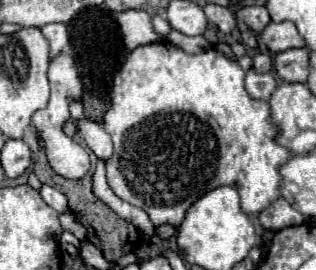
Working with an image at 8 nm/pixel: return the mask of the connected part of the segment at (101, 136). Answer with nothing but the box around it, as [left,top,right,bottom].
[76,119,112,159]

